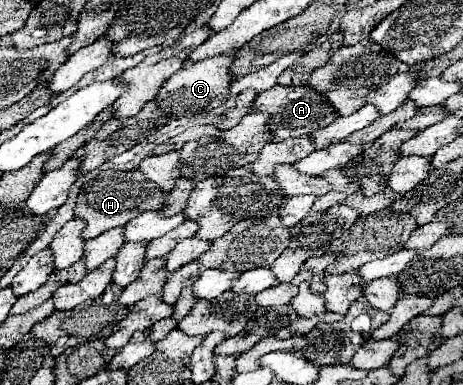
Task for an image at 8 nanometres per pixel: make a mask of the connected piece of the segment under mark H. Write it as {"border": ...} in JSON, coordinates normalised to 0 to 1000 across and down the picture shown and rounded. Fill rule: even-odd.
{"border":[[[225,442],[216,452],[207,452],[207,462],[194,462],[173,488],[160,561],[186,577],[181,623],[190,623],[190,618],[203,618],[238,592],[268,587],[281,566],[289,566],[315,545],[341,545],[354,530],[354,514],[359,514],[359,499],[341,494],[298,442],[281,442],[281,447]]]}

